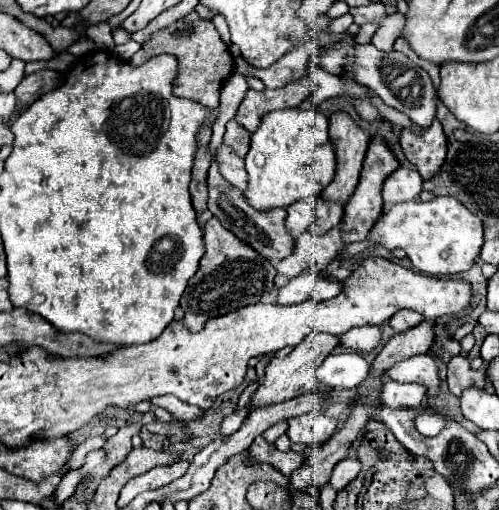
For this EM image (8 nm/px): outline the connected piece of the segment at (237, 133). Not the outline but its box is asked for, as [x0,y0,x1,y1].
[224,121,250,157]

